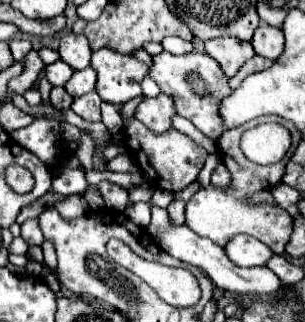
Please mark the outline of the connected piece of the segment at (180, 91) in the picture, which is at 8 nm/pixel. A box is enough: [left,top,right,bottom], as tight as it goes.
[150,52,230,140]

